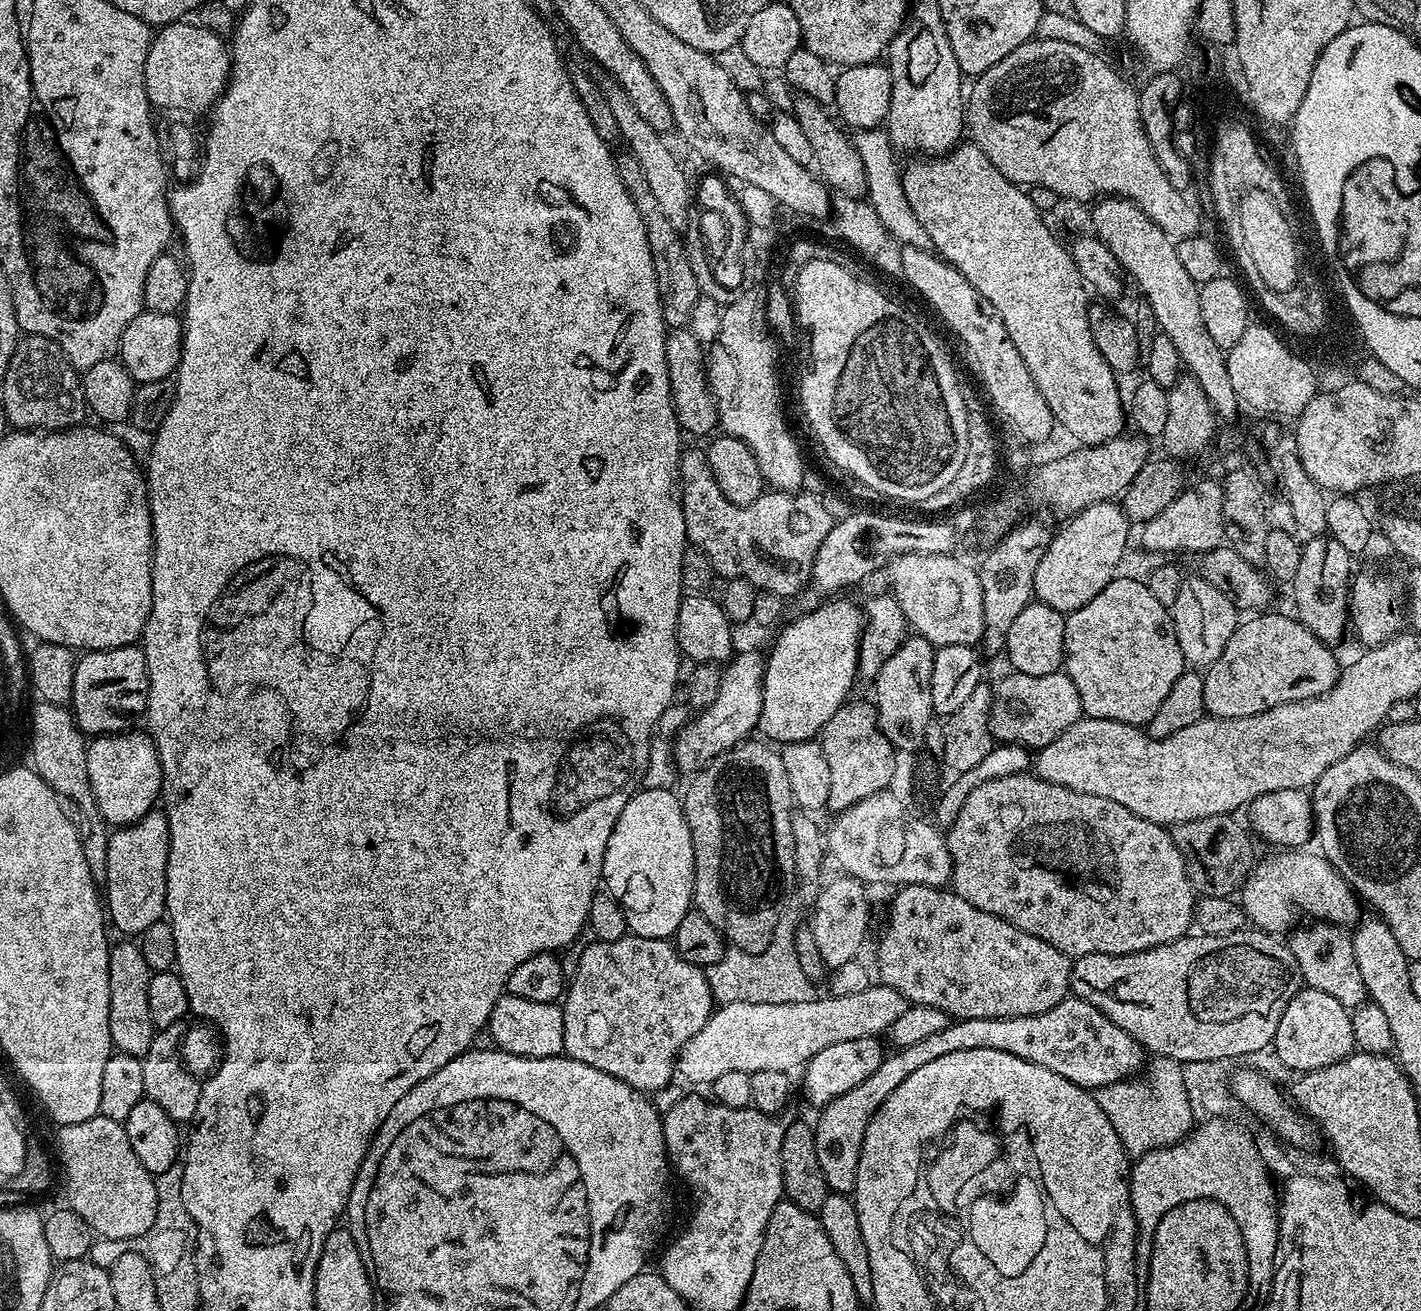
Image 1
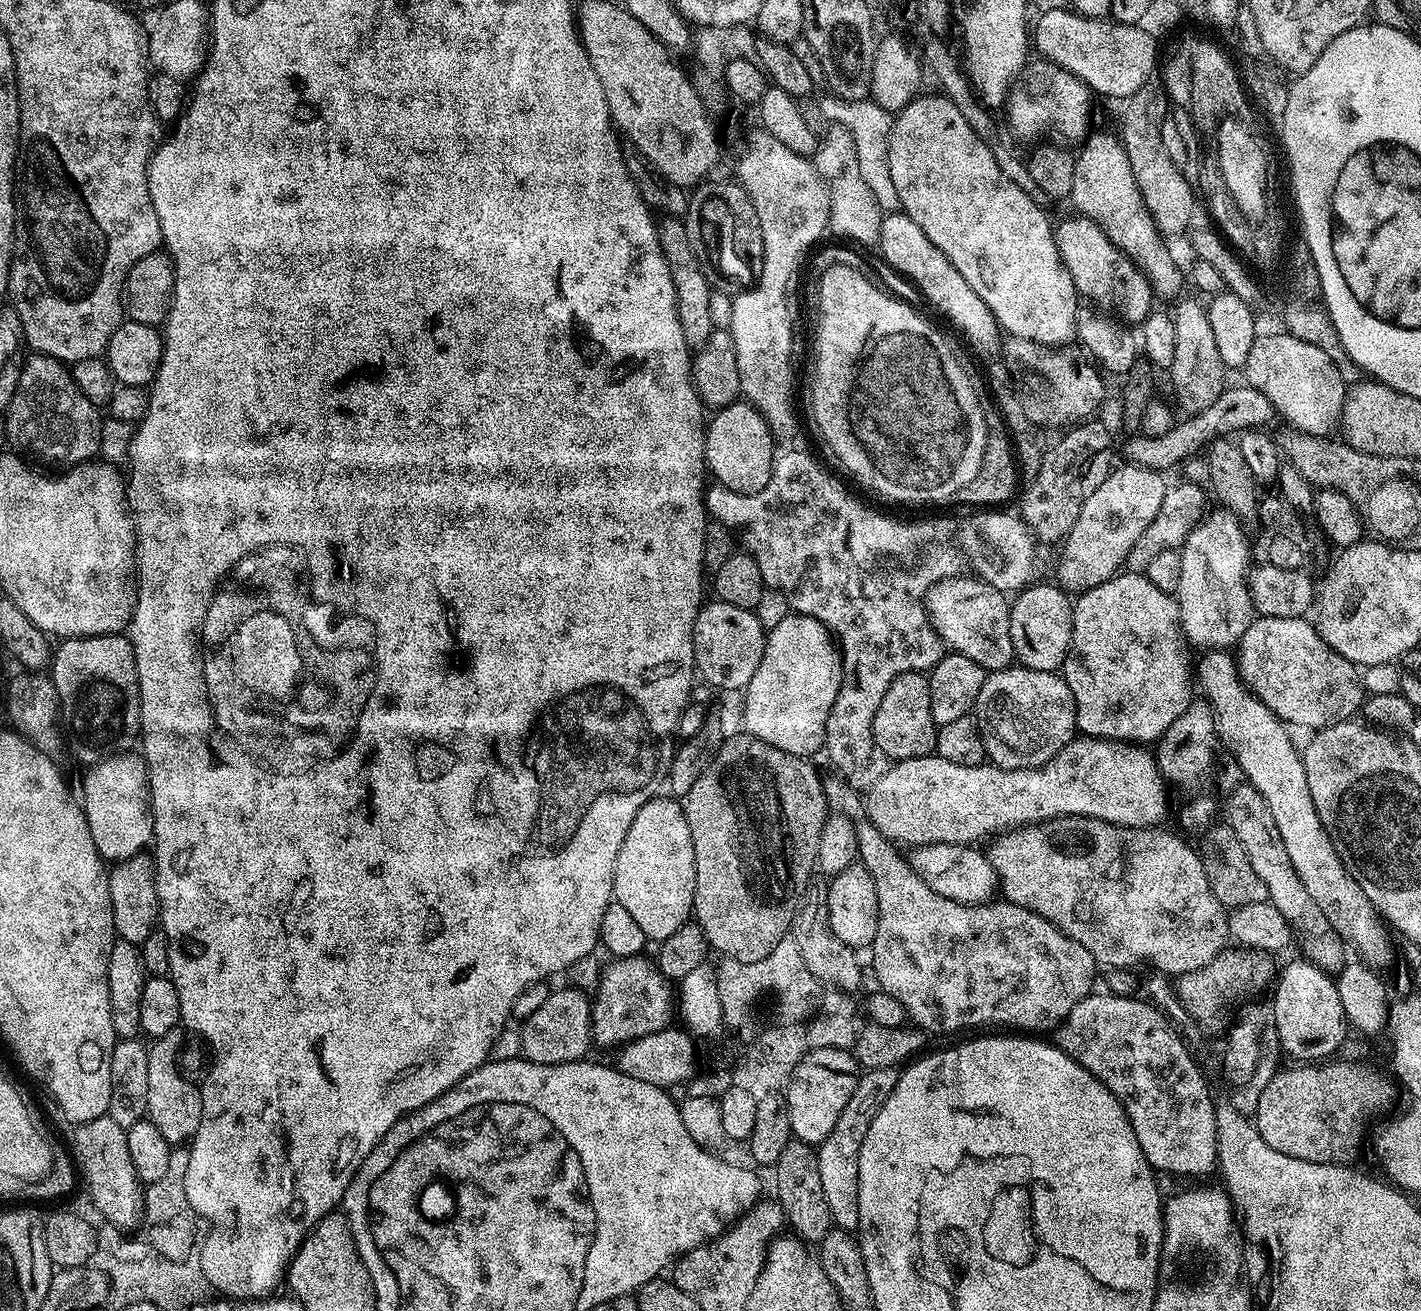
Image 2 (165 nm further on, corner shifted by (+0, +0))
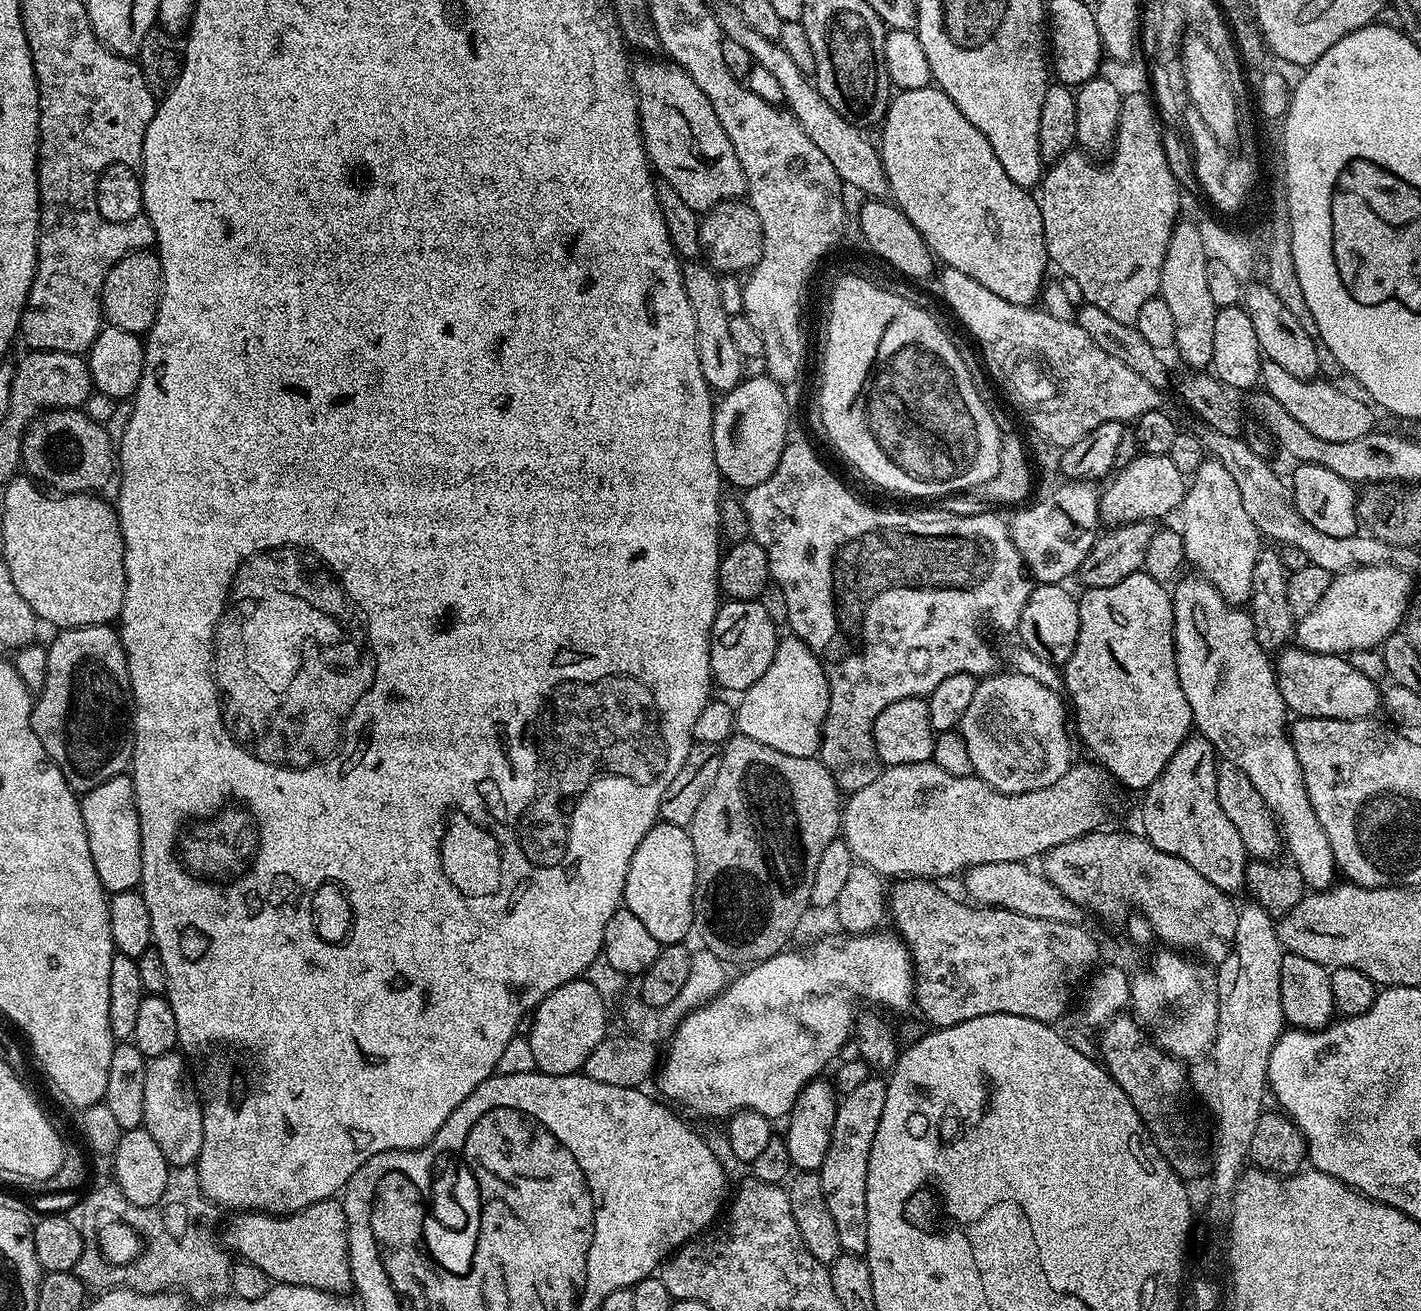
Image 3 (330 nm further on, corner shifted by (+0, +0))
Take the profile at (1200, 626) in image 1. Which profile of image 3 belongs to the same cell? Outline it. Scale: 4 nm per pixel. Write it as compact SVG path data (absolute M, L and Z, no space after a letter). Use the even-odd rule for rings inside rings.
M1217 458L1204 459L1202 466L1198 466L1198 470L1190 477L1184 494L1184 503L1180 505L1178 512L1179 515L1184 515L1182 531L1187 563L1193 564L1196 567L1195 571L1210 581L1218 590L1218 594L1222 594L1222 598L1226 598L1229 604L1243 605L1251 594L1251 579L1254 578L1256 560L1262 551L1262 535L1246 514L1238 485L1234 482L1233 474L1223 466L1223 461Z

